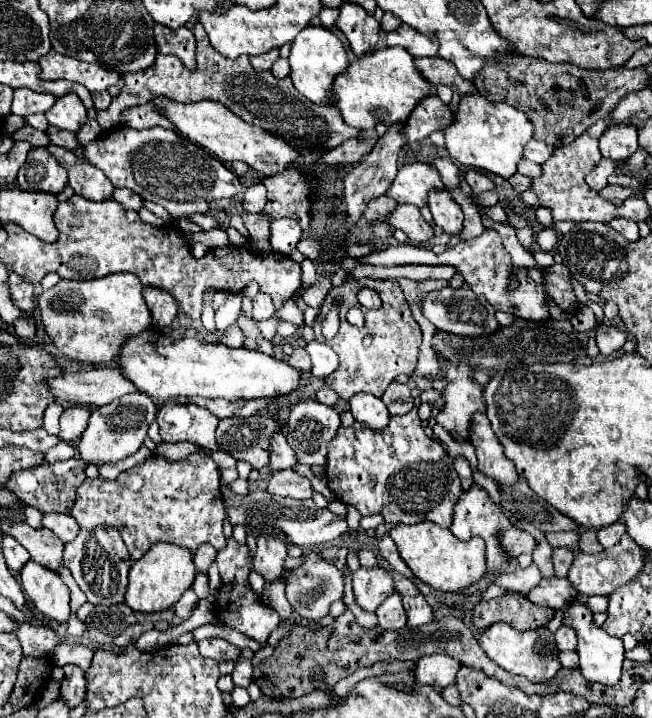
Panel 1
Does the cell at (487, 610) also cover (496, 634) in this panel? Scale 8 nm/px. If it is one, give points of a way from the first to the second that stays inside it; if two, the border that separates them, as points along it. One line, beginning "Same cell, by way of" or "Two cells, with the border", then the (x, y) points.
Two cells, with the border (482, 632), (491, 627), (491, 625), (500, 622), (507, 623), (507, 625), (510, 625), (517, 631), (528, 631), (547, 626)

